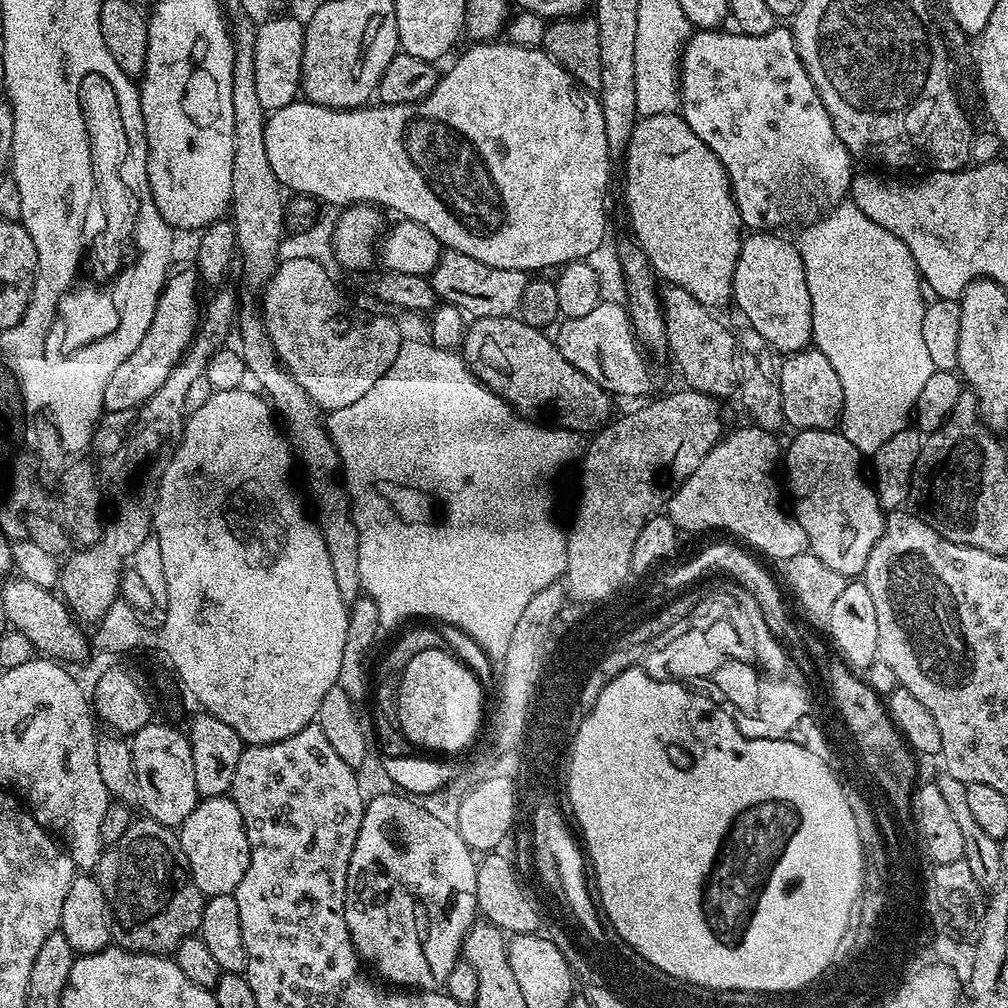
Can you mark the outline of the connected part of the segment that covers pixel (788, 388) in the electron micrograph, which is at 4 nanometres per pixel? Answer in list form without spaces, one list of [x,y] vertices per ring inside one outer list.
[[[809,346],[803,352],[785,355],[781,360],[784,361],[778,364],[778,379],[784,424],[792,427],[792,430],[835,429],[842,406],[842,382],[838,382],[838,374],[834,374],[830,358],[826,358],[826,354],[822,354],[815,346]]]

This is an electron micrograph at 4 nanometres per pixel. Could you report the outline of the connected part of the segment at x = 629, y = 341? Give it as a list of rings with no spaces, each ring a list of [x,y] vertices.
[[[602,302],[583,318],[561,319],[554,332],[554,343],[562,358],[566,358],[566,362],[570,362],[574,370],[582,370],[586,378],[599,384],[613,397],[640,396],[652,388],[642,348],[637,343],[632,319],[629,318],[628,309],[623,303]]]

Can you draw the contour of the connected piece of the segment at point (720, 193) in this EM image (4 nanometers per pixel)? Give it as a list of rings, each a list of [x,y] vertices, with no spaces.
[[[663,112],[637,119],[622,167],[624,208],[628,211],[631,235],[646,254],[652,271],[661,281],[668,280],[664,282],[671,287],[694,294],[694,298],[708,308],[721,310],[727,304],[731,305],[734,300],[732,283],[746,229],[732,193],[732,183],[728,181],[726,170],[714,150],[710,150],[694,130],[690,130],[683,115]]]

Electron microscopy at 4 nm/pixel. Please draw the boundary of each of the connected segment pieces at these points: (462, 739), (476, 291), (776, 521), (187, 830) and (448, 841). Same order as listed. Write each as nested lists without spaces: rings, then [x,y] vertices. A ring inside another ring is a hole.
[[[443,647],[427,648],[414,658],[410,658],[410,666],[406,666],[404,676],[400,680],[400,693],[396,696],[398,718],[406,738],[413,746],[420,744],[424,748],[433,748],[433,753],[460,752],[469,747],[477,739],[476,731],[480,728],[480,693],[482,687],[475,674]]]
[[[448,250],[441,255],[438,266],[430,277],[430,283],[443,303],[452,304],[469,317],[475,318],[513,315],[520,307],[522,293],[526,290],[529,279],[529,273],[517,268],[486,266],[486,262],[470,258],[470,254]]]
[[[747,426],[748,428],[736,428],[728,437],[725,435],[723,438],[717,439],[715,443],[709,447],[708,451],[704,453],[700,458],[699,464],[688,473],[687,476],[683,477],[679,481],[680,489],[673,494],[668,500],[668,509],[666,509],[666,515],[673,524],[676,525],[677,529],[683,530],[684,528],[688,532],[700,532],[703,528],[725,528],[728,532],[733,532],[736,536],[741,536],[743,543],[745,545],[757,548],[760,552],[765,552],[768,556],[773,556],[777,562],[783,562],[794,558],[794,554],[805,551],[808,548],[808,539],[806,534],[802,530],[802,526],[796,521],[795,515],[789,514],[788,516],[784,513],[784,508],[780,505],[780,488],[782,492],[782,484],[776,481],[776,444],[772,439],[774,439],[773,433],[765,432],[762,428],[757,428],[755,426]]]
[[[231,795],[210,796],[201,799],[196,808],[178,829],[180,845],[188,860],[192,881],[205,897],[235,893],[238,882],[250,866],[250,846],[246,838],[246,826],[238,806]]]
[[[391,794],[366,804],[346,874],[344,917],[357,956],[365,965],[376,967],[381,981],[389,980],[384,982],[408,990],[436,990],[461,959],[464,936],[478,920],[478,860],[451,823],[448,825],[442,817],[415,802],[407,795]]]

